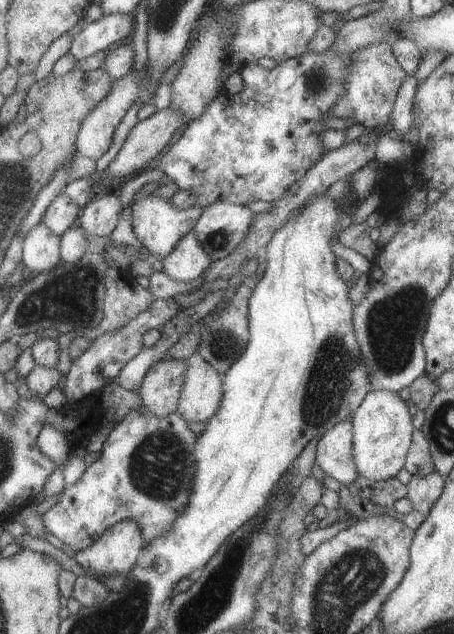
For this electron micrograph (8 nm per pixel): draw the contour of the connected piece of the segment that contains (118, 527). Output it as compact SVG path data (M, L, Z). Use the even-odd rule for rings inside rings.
M123 520L107 530L93 548L79 551L75 559L98 579L113 573L127 574L134 569L144 545L145 536L138 523Z

